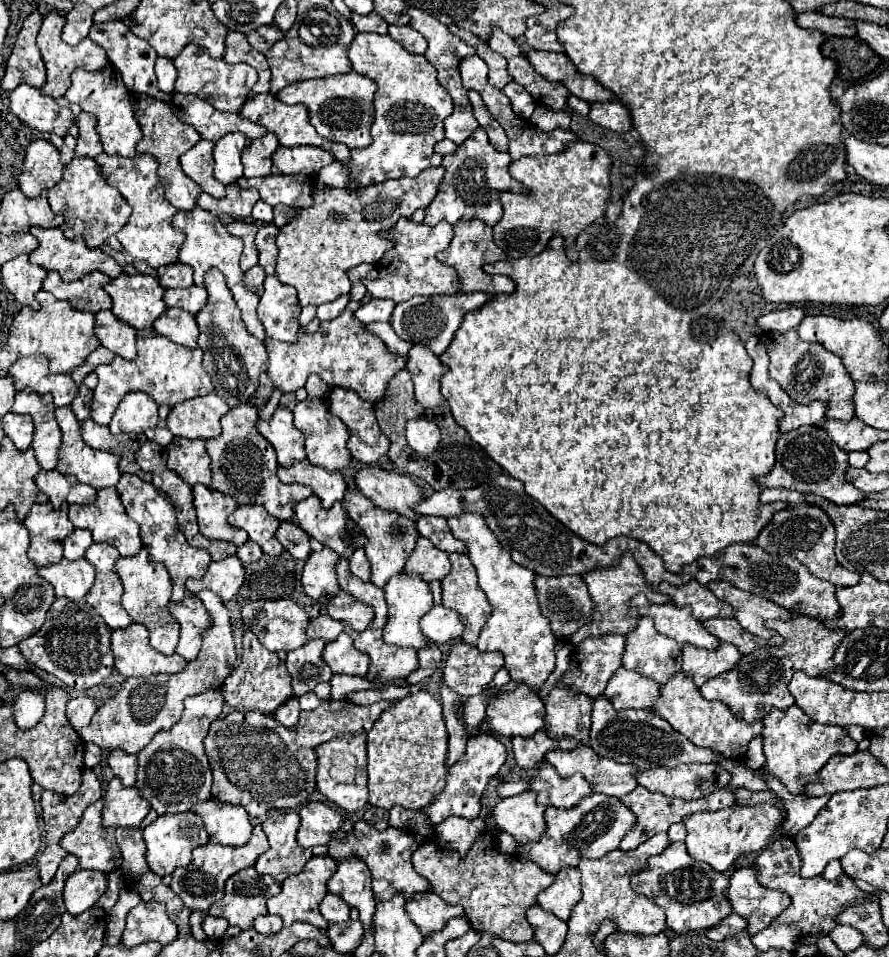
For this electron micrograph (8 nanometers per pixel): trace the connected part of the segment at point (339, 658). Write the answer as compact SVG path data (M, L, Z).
M341 633L335 641L327 643L323 659L333 669L333 673L357 675L357 677L365 677L367 675L369 661L371 661L361 651L355 651L353 639L347 633Z

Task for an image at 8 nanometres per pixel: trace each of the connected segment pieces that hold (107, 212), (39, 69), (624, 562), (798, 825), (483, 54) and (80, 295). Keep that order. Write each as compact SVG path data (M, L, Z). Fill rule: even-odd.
M75 157L65 167L63 181L57 183L53 189L49 189L49 205L55 213L65 217L65 223L59 227L65 233L65 237L83 235L89 247L103 245L105 239L111 233L117 233L131 215L131 207L121 197L121 193L111 185L107 185L107 181L103 179L97 161L87 157Z
M39 13L29 15L23 21L23 29L17 35L13 53L7 61L5 77L1 79L1 87L5 91L13 91L21 83L29 83L37 89L45 83L45 63L41 59L39 47L35 45L35 37L39 33L43 17Z
M631 553L623 555L619 559L619 563L613 565L613 567L609 567L609 569L595 569L595 571L585 573L583 579L587 581L589 595L591 595L595 607L593 607L593 613L591 613L591 623L587 623L575 635L569 637L573 649L579 647L579 643L583 643L587 637L601 637L601 635L609 635L609 633L617 633L617 635L631 633L637 627L637 623L639 623L639 615L637 615L636 609L632 609L629 616L629 603L639 593L645 593L651 603L669 603L665 599L665 595L655 593L651 589L651 585L645 581L645 575L643 575L641 567L635 563L635 559L633 559Z
M761 769L765 773L765 781L767 781L767 787L779 795L779 799L783 799L783 805L785 805L785 811L787 811L787 817L783 821L783 835L787 837L795 837L801 829L805 829L807 825L813 823L817 811L829 801L829 797L807 797L807 795L793 795L787 791L787 787L783 787L779 783L779 779L771 777L765 769Z
M453 25L449 27L449 31L455 33L455 35L459 35L459 37L463 37L469 45L475 47L477 55L489 65L489 83L491 83L493 87L503 89L507 83L511 83L511 75L507 73L507 61L505 61L499 53L491 51L491 47L489 47L483 39L475 37L475 35L469 33L469 31L463 31L463 29L459 29L459 27L453 27Z
M49 271L47 279L43 281L43 289L53 293L57 299L67 299L75 309L79 311L103 311L111 309L111 297L103 291L103 283L109 283L111 279L99 271L93 271L85 275L79 281L63 281L57 271Z

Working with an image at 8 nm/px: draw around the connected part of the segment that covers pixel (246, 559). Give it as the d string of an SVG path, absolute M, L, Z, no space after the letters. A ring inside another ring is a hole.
M247 541L245 545L241 545L241 547L237 549L237 557L239 557L245 565L247 565L247 563L255 563L255 561L259 561L261 555L263 555L261 547L255 545L253 541Z

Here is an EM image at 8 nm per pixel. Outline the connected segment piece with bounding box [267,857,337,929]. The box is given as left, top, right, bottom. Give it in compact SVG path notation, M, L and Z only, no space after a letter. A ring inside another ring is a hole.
M311 857L309 863L303 867L303 871L299 875L287 877L281 883L281 893L277 897L271 897L267 901L267 909L273 915L279 915L283 919L283 927L293 925L295 921L303 921L303 923L311 923L319 929L325 929L329 923L323 919L323 915L319 913L319 903L323 901L323 897L327 895L327 879L337 871L337 863L331 857Z

